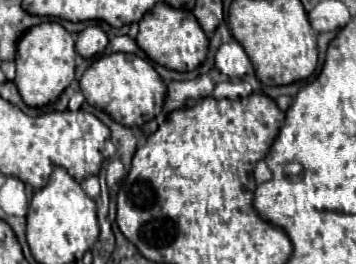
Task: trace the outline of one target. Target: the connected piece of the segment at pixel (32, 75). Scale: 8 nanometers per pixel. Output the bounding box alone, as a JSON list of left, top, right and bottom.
[16,23,74,107]

